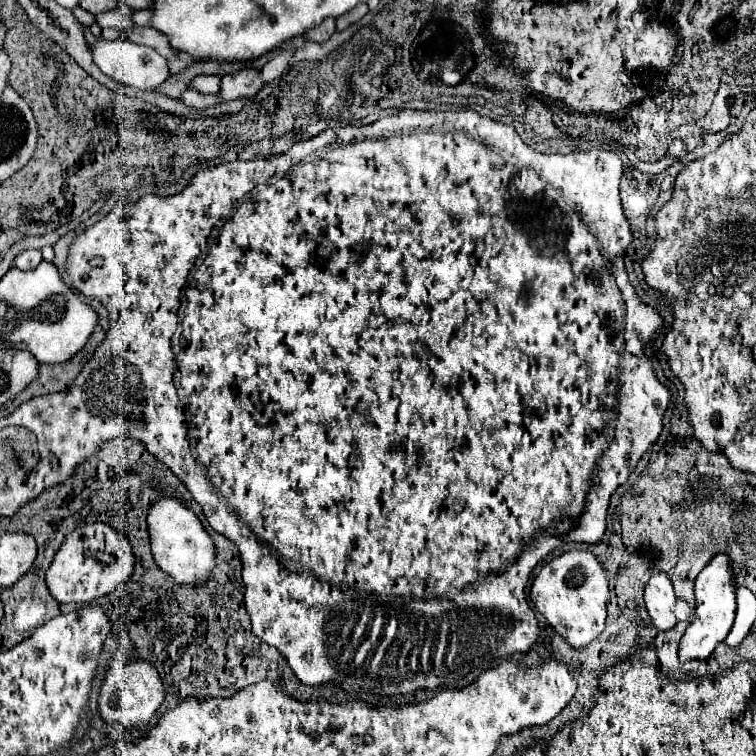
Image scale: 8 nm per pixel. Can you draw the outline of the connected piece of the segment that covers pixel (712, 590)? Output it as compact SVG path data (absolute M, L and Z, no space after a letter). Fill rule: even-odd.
M724 553L716 555L702 569L702 573L696 577L696 583L694 583L694 595L696 595L696 615L680 641L680 651L678 651L680 663L692 661L692 659L708 659L714 647L722 643L732 629L734 611L736 611L736 585L734 585L734 575L730 569L728 555Z

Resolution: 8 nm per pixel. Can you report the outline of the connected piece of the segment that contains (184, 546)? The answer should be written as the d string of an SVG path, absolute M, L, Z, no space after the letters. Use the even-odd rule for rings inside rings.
M162 499L148 511L148 531L152 543L152 555L158 567L174 579L178 585L208 583L218 565L218 551L212 537L204 531L198 517L174 499Z

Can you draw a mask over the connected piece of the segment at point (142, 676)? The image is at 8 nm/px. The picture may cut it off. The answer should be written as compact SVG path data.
M116 651L116 655L110 661L110 673L102 685L98 699L102 719L112 727L122 725L132 729L146 729L162 703L164 703L164 687L156 669L140 659L130 661L128 655Z

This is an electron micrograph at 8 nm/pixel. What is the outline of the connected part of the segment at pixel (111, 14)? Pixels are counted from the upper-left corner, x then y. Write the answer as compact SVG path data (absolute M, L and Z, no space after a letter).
M120 3L116 9L112 11L106 11L106 13L100 13L96 15L96 23L100 27L114 27L118 31L124 31L126 27L134 27L134 21L132 21L132 11Z

